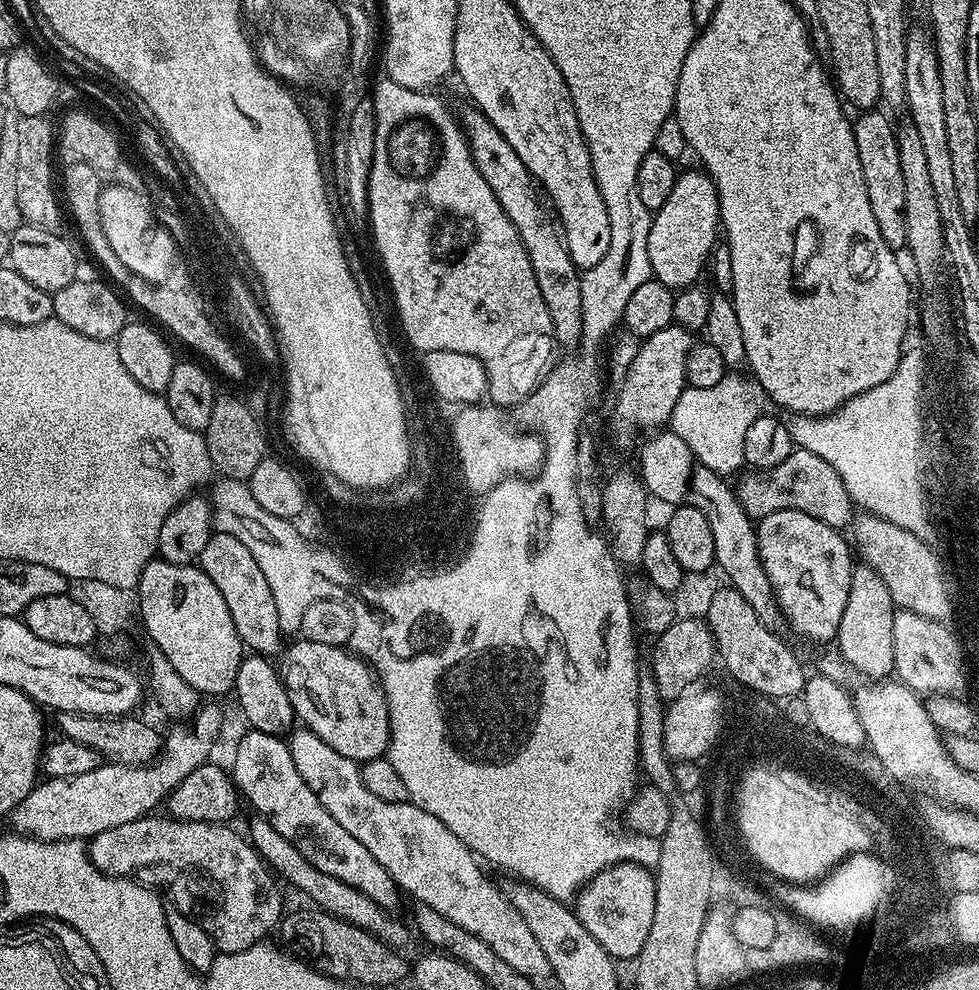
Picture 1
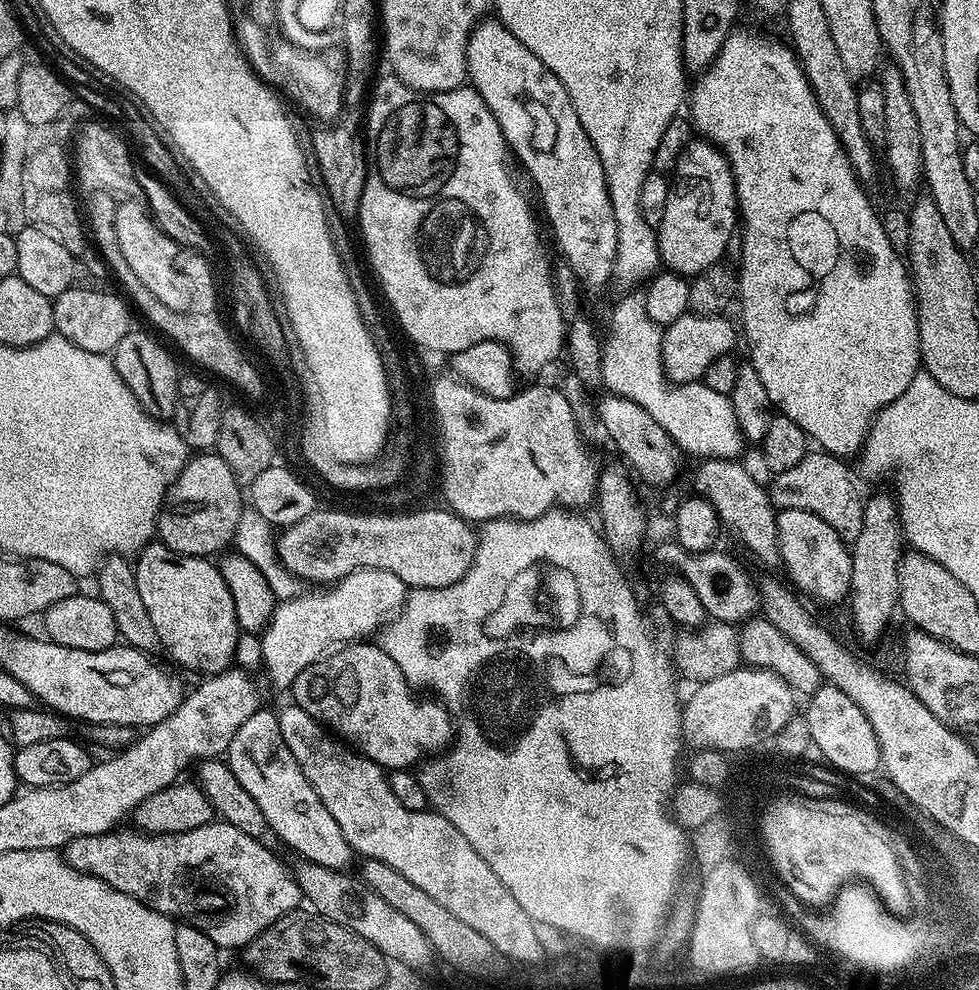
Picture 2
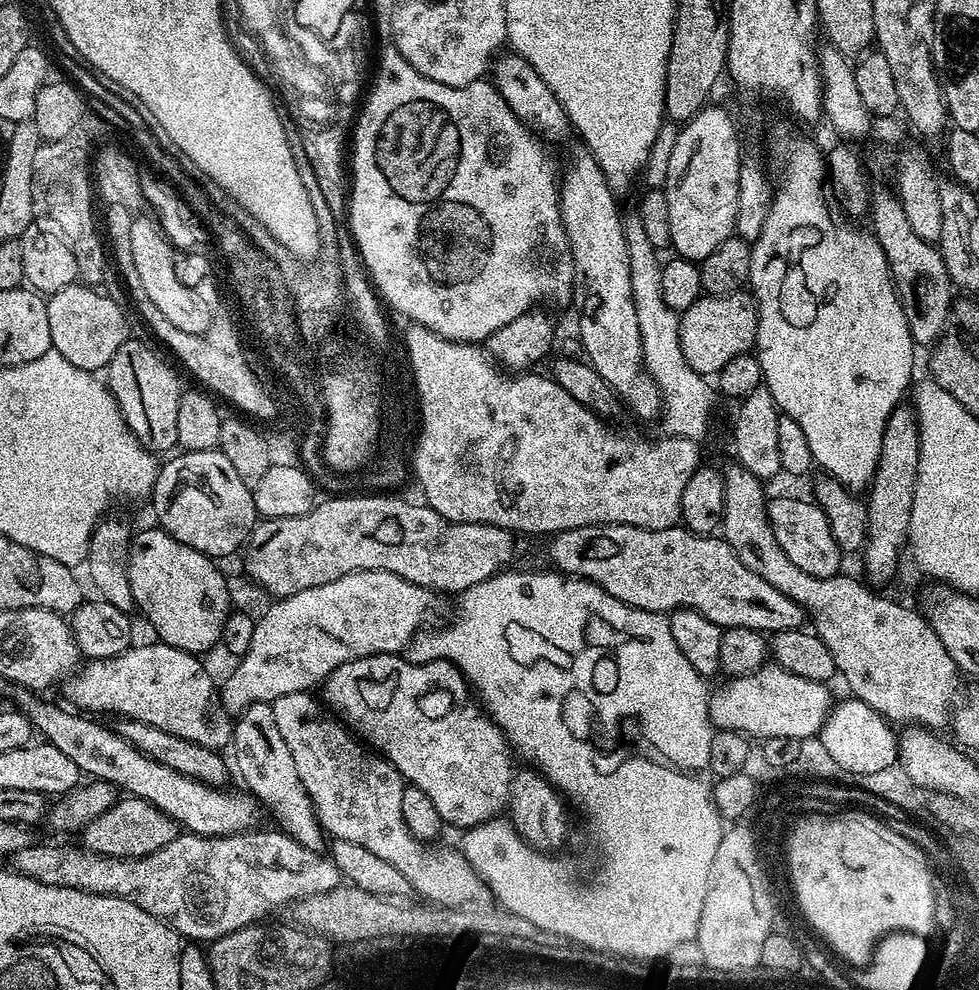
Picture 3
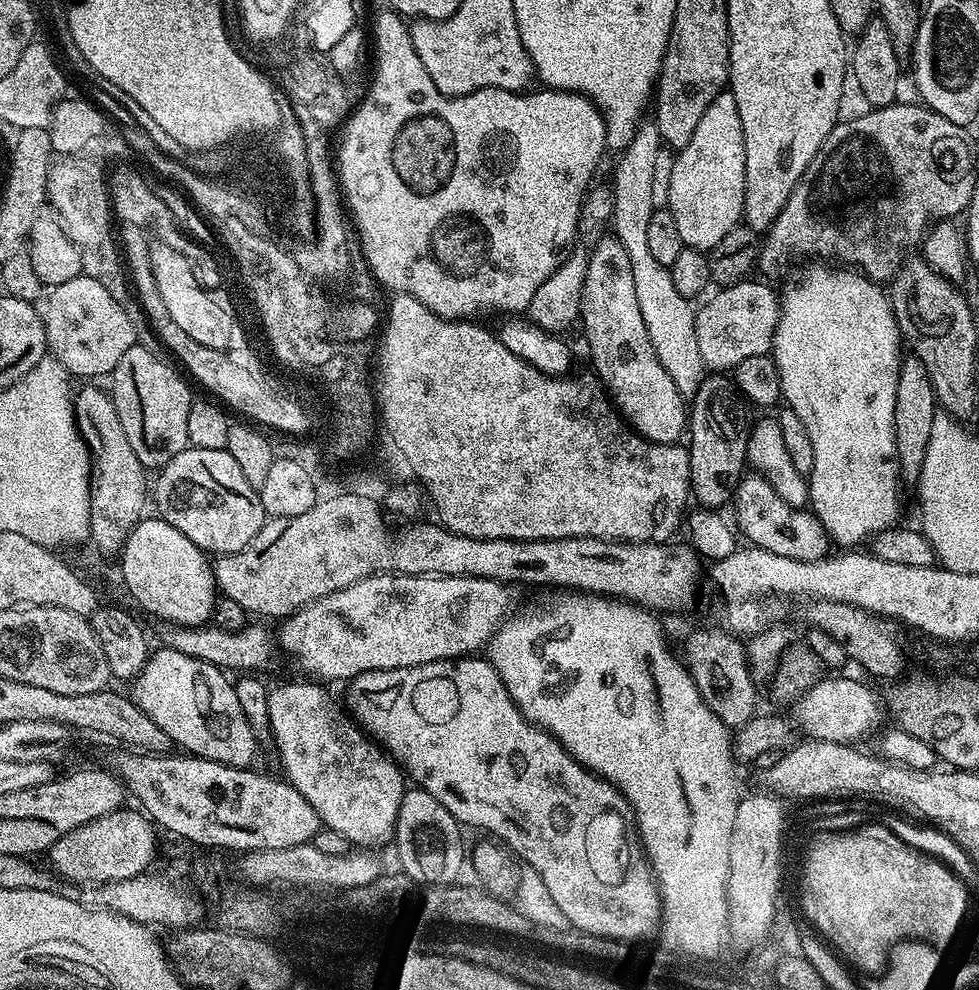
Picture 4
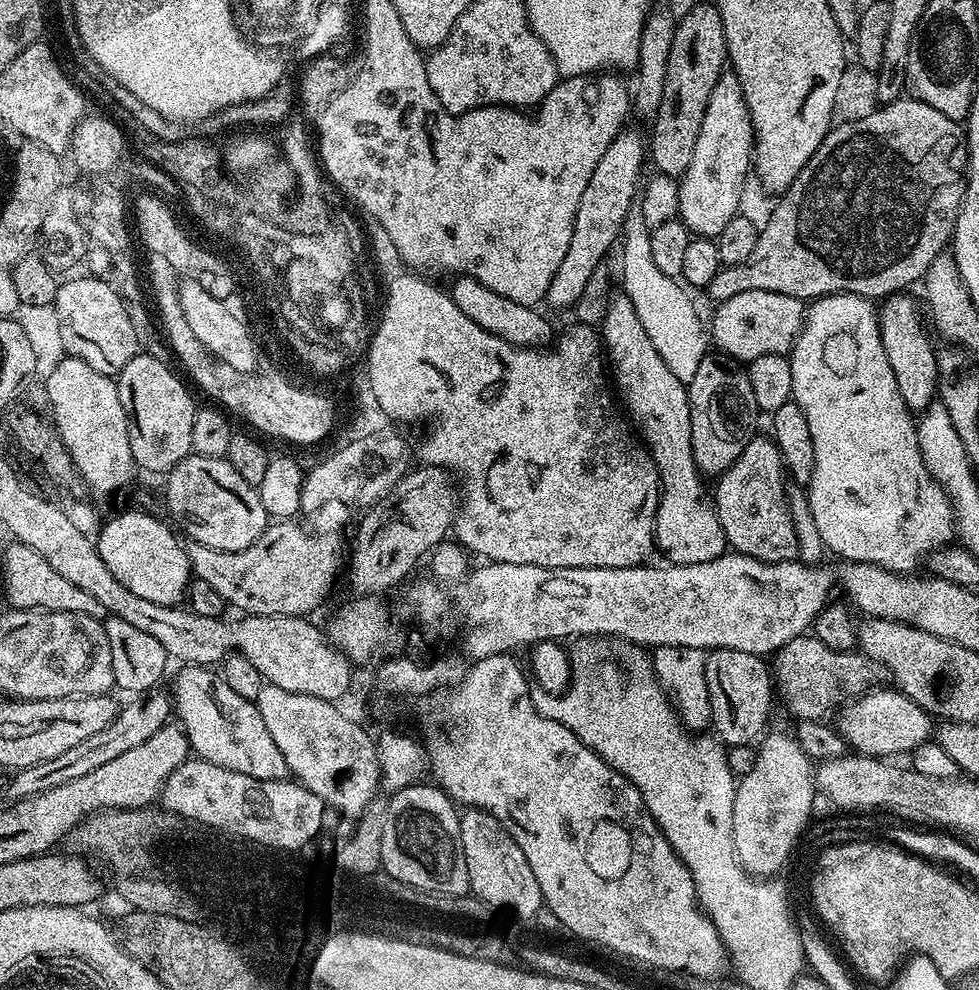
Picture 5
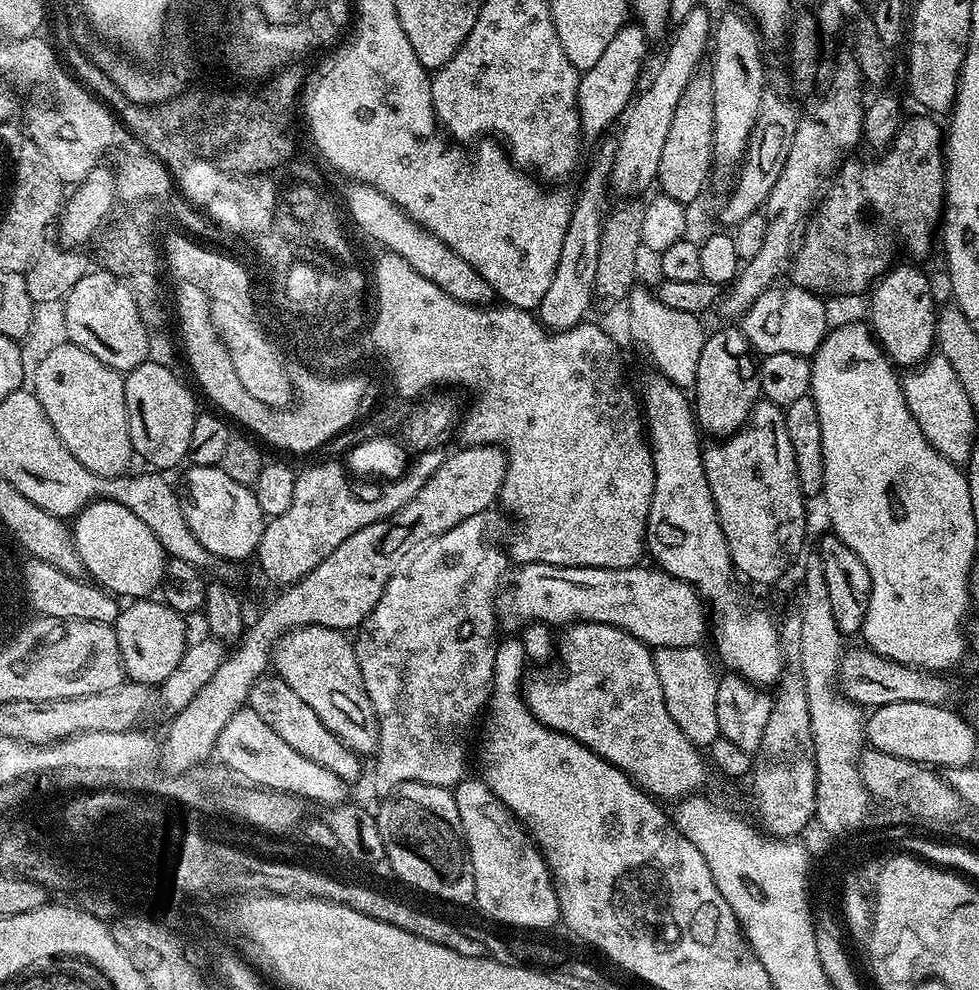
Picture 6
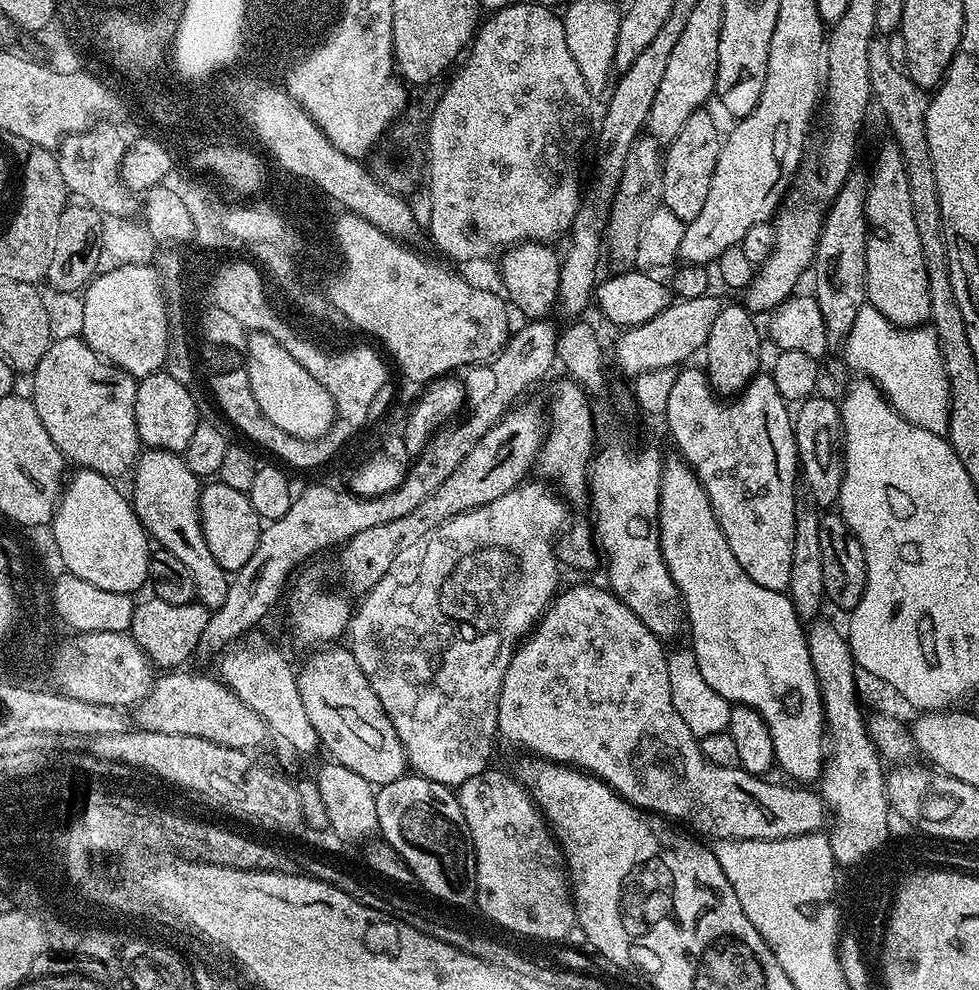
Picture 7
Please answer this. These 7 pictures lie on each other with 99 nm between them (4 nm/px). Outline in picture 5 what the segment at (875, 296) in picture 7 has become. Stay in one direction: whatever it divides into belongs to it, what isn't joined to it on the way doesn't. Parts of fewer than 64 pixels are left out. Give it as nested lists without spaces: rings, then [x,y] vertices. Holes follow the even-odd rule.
[[[908,294],[889,296],[879,305],[880,337],[886,358],[890,361],[890,370],[894,370],[894,382],[898,382],[898,394],[902,394],[902,402],[906,402],[909,412],[922,414],[937,399],[938,385],[942,380],[936,361],[938,348],[932,345],[918,316],[915,298],[904,295]]]

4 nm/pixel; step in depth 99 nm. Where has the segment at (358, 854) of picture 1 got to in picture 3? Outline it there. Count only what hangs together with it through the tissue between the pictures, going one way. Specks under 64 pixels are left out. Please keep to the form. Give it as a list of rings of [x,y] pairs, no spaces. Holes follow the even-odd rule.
[[[251,704],[245,712],[239,713],[232,729],[230,752],[236,755],[234,768],[240,771],[244,779],[243,787],[266,809],[272,811],[277,820],[279,831],[285,832],[311,852],[323,853],[326,848],[326,833],[320,827],[316,816],[316,807],[312,804],[302,778],[298,778],[298,766],[294,766],[294,757],[290,754],[278,726],[274,723],[271,704]],[[325,840],[325,844],[324,844]]]

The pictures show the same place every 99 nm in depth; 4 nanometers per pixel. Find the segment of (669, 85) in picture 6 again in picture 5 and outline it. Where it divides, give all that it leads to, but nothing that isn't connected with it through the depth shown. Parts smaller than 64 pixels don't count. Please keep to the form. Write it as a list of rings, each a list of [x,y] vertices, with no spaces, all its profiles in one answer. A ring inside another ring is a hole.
[[[622,130],[616,135],[614,142],[610,142],[606,154],[602,154],[602,158],[598,161],[598,166],[590,177],[590,182],[586,182],[586,191],[582,194],[582,202],[578,202],[578,210],[574,218],[570,250],[566,250],[566,258],[562,258],[562,266],[558,266],[558,274],[554,274],[554,278],[548,287],[546,304],[549,304],[552,308],[564,308],[567,304],[568,307],[575,305],[576,300],[581,298],[590,276],[594,274],[596,268],[601,267],[603,260],[600,259],[611,250],[612,243],[614,243],[614,248],[617,241],[621,239],[624,231],[624,219],[633,209],[634,199],[638,194],[636,171],[640,168],[640,140],[634,133],[628,131]]]

